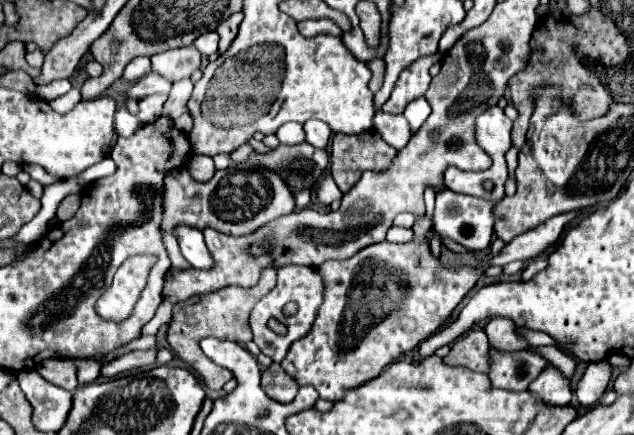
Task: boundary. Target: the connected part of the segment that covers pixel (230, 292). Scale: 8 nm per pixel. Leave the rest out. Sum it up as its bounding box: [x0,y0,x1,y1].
[167,270,276,390]

